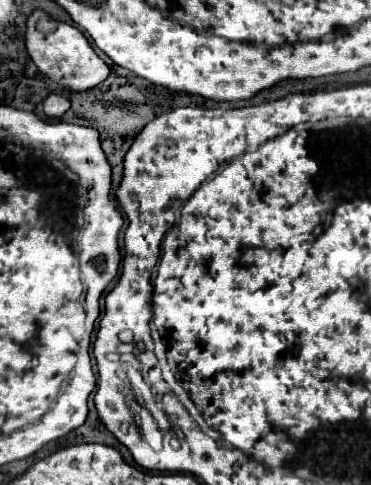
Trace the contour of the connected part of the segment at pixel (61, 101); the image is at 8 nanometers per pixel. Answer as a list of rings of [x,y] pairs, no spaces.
[[[50,93],[46,99],[44,99],[44,113],[48,117],[60,117],[64,115],[66,111],[70,109],[70,99],[60,95],[60,93]]]

